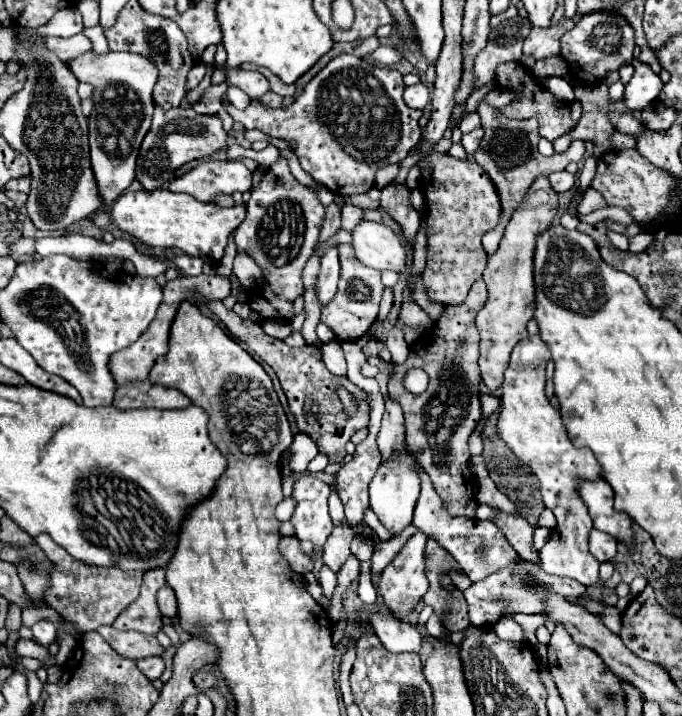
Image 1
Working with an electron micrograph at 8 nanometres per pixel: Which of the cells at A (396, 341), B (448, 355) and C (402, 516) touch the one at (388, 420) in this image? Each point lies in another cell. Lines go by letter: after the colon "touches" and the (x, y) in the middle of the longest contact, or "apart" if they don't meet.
A: apart
B: touches (403, 417)
C: touches (393, 449)

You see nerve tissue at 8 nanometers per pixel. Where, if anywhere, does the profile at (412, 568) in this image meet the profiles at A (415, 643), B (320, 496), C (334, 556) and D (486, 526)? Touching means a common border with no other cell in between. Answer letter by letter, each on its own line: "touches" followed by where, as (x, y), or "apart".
A: touches (395, 616)
B: apart
C: apart
D: touches (423, 534)

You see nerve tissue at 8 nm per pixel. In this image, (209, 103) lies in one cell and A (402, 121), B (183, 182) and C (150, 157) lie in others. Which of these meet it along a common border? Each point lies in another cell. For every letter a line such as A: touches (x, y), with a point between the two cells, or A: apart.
A: touches (227, 112)
B: apart
C: touches (211, 115)

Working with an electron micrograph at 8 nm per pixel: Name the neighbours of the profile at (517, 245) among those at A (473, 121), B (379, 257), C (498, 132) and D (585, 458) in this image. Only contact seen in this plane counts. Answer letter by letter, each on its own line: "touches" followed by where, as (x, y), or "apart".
A: apart
B: apart
C: touches (514, 210)
D: touches (509, 360)

